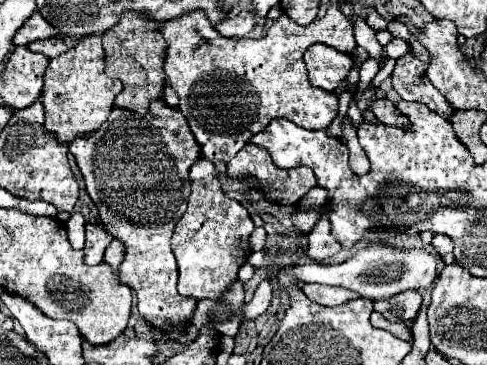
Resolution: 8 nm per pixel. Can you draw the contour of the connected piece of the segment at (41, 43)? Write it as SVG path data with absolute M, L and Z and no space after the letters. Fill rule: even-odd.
M47 37L47 39L37 39L37 41L29 43L29 49L37 51L37 53L43 53L45 57L53 59L53 57L65 53L69 49L69 45L63 37Z

